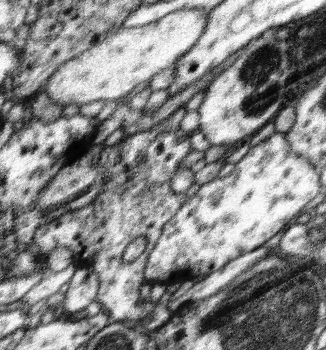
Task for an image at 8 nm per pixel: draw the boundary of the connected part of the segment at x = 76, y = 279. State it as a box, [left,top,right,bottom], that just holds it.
[57,266,100,312]

